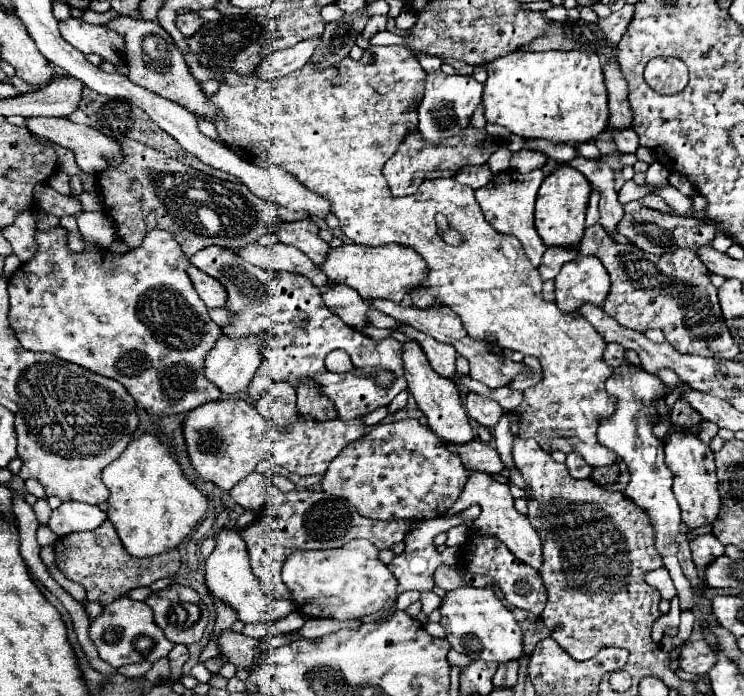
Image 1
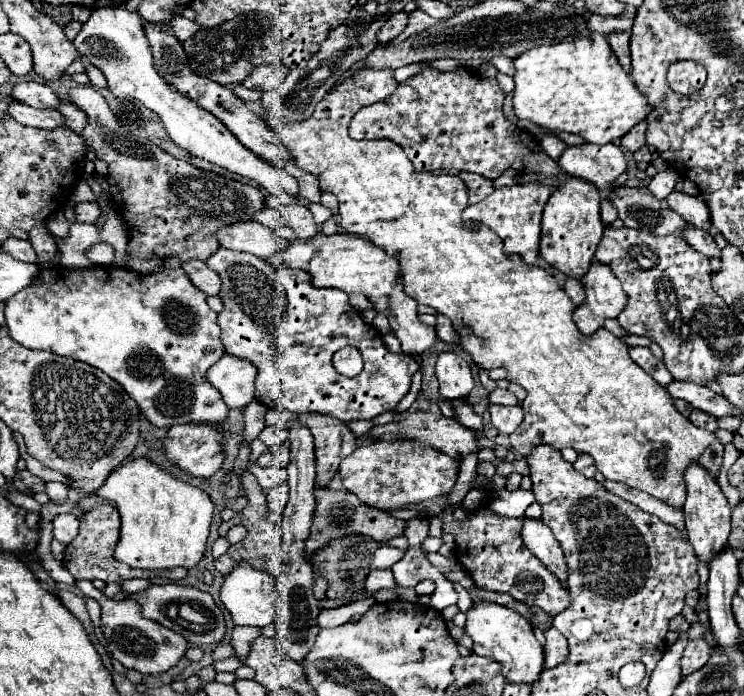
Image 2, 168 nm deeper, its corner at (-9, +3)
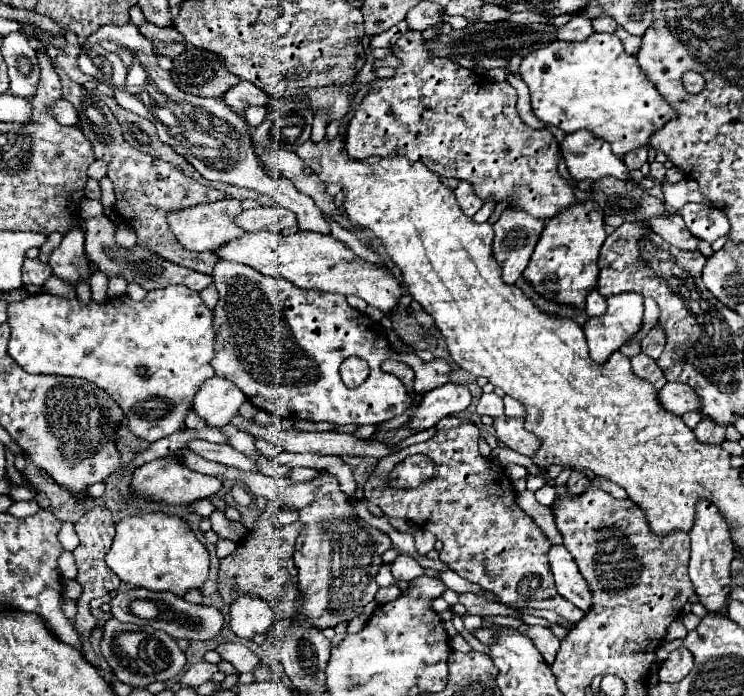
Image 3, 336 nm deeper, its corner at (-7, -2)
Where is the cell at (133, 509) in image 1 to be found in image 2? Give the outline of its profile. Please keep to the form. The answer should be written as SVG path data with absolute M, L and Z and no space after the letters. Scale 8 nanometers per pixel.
M150 458L126 460L108 476L96 495L112 500L122 518L120 542L114 552L116 560L132 568L162 570L174 566L192 568L204 556L214 514L212 498L204 490L178 480Z

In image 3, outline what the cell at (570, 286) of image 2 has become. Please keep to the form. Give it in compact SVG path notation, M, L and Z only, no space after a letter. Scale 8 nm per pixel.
M592 291L586 299L586 313L590 317L598 317L598 315L604 315L606 313L606 297L602 297L598 291Z

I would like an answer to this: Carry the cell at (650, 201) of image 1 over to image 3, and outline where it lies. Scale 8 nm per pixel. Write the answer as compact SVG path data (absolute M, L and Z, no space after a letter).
M688 203L682 207L682 217L686 221L688 231L698 237L704 239L708 243L724 237L728 233L728 217L724 217L724 213L716 207L704 205L704 203Z

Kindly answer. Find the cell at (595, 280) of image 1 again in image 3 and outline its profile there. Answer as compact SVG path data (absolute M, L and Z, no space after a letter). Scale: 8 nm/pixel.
M620 293L620 295L612 295L606 299L608 301L608 311L602 317L592 317L586 327L586 341L588 341L588 349L590 349L590 357L598 363L608 361L608 357L612 353L616 353L622 345L630 343L638 331L642 329L642 315L644 315L644 303L642 303L642 295L638 293Z

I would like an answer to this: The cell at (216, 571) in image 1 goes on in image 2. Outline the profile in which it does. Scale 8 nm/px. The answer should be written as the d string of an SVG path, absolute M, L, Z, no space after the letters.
M240 562L234 564L232 572L224 576L222 588L220 588L220 600L232 614L232 620L236 626L258 626L264 628L274 622L276 606L278 606L278 592L276 592L276 580L266 574L264 570L254 570L250 564Z

